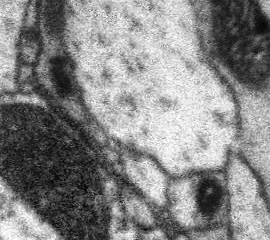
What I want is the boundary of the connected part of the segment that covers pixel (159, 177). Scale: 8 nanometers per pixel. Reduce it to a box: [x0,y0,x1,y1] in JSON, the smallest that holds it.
[119,146,169,212]

